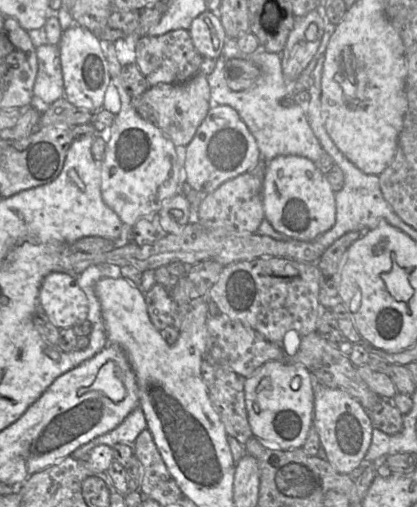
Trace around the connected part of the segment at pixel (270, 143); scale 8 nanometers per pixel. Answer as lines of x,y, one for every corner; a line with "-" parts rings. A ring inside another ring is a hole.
226,36
222,53
215,59
215,68
206,75
206,79
210,87
212,105
229,105
239,114
255,138
264,160
269,161
279,155
298,155
316,162
325,152
313,133
304,110
289,98
282,73
280,54
267,52
260,45
253,53
245,54
239,49
237,38
-
236,58
251,60
261,71
256,84
243,91
231,90
225,80
225,63
227,60

